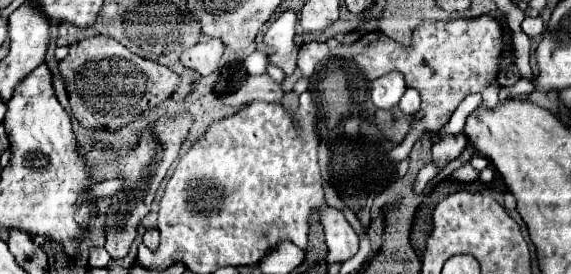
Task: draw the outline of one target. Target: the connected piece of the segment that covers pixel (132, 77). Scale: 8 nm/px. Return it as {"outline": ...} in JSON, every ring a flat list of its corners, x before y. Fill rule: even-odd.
{"outline":[[105,35,69,45,67,57,59,63,59,73,63,77,75,119,89,131,107,129,111,133,131,123,133,117,145,115,171,99,181,79,169,67,147,61]]}

